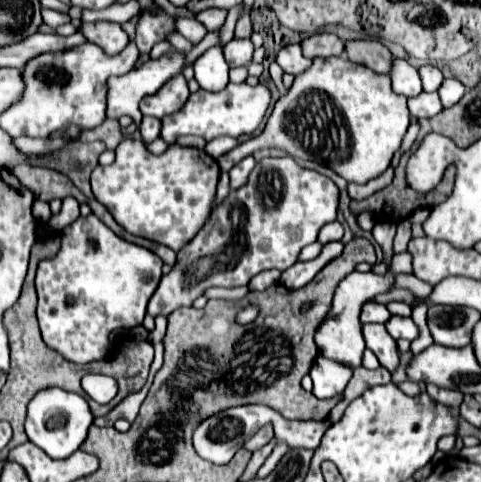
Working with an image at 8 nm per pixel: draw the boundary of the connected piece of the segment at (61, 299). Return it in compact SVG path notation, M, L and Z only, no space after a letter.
M94 214L78 218L74 224L64 228L62 248L54 258L42 260L36 270L36 290L38 290L38 322L44 342L60 352L66 360L74 364L88 364L104 360L110 354L110 334L120 328L136 328L142 324L148 300L152 298L160 278L162 260L150 250L130 244L118 238L102 220Z

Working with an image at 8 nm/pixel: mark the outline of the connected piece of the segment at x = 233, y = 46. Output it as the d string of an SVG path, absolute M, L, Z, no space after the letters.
M234 38L228 44L224 44L224 56L230 68L248 66L252 62L254 44L250 38Z

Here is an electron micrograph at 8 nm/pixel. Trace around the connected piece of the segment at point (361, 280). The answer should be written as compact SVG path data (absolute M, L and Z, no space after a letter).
M394 254L390 270L380 276L374 272L362 274L362 272L352 272L350 276L346 276L334 294L334 302L332 302L332 310L330 316L326 318L326 324L322 324L322 328L318 328L318 336L316 336L316 344L320 348L320 354L328 360L340 362L348 368L360 368L362 366L362 354L366 350L364 346L364 336L362 336L362 324L360 324L360 308L366 300L390 292L394 288L396 276L398 274L414 274L412 270L412 254Z

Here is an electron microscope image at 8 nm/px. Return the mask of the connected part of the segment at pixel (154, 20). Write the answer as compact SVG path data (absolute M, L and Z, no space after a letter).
M142 12L136 26L136 45L139 52L149 54L152 46L164 40L166 34L172 30L174 30L174 18L170 18L168 14L160 12L154 16L150 12Z

